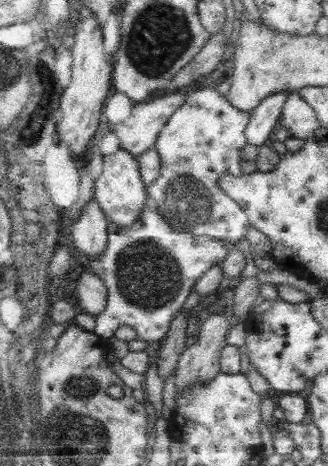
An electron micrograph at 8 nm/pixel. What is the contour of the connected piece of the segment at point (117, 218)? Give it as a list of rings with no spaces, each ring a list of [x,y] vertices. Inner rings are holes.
[[[119,148],[111,155],[104,155],[103,171],[94,182],[94,199],[113,225],[131,227],[139,219],[149,199],[141,179],[139,163],[127,150]]]

